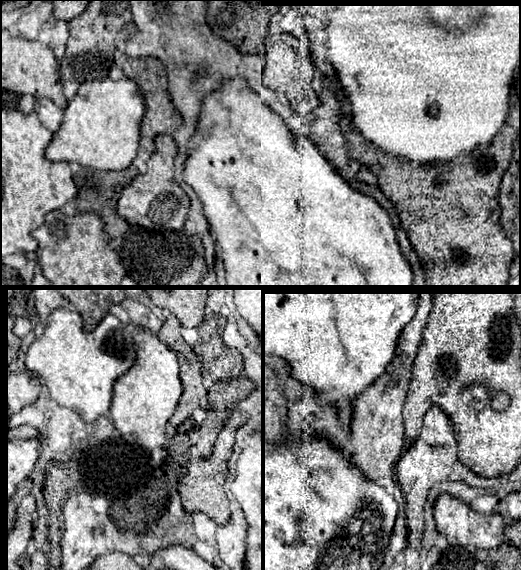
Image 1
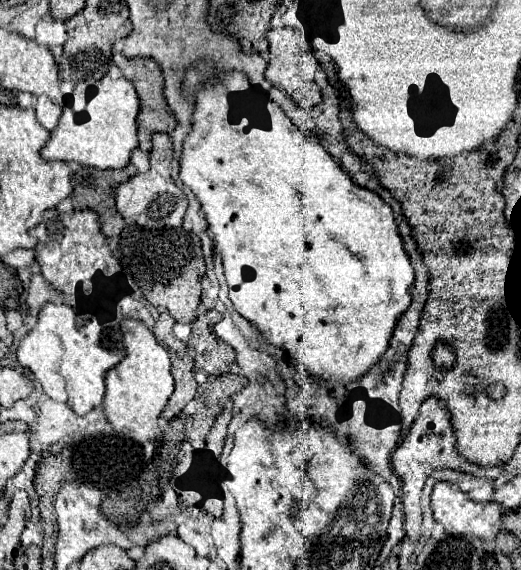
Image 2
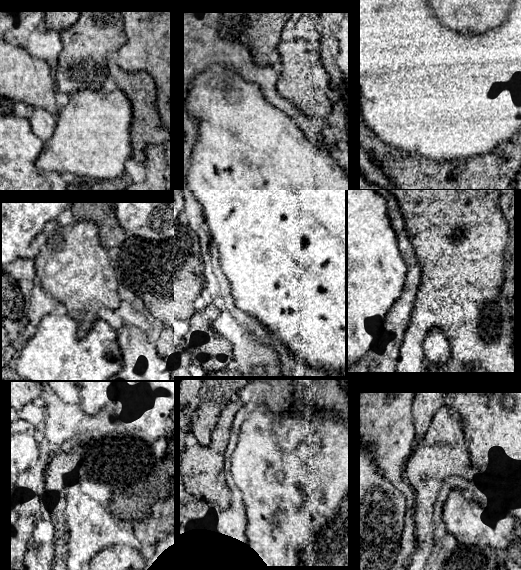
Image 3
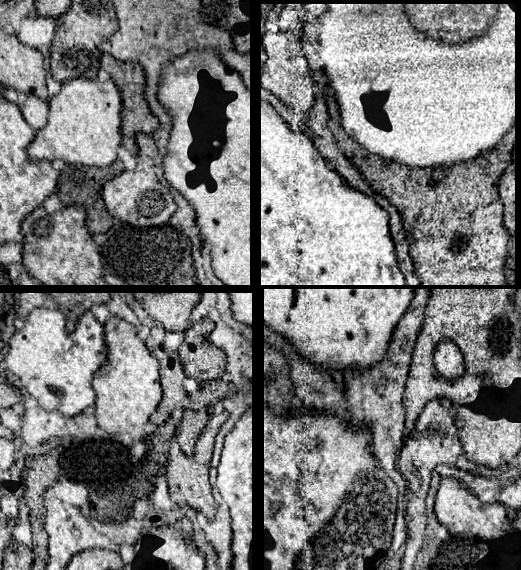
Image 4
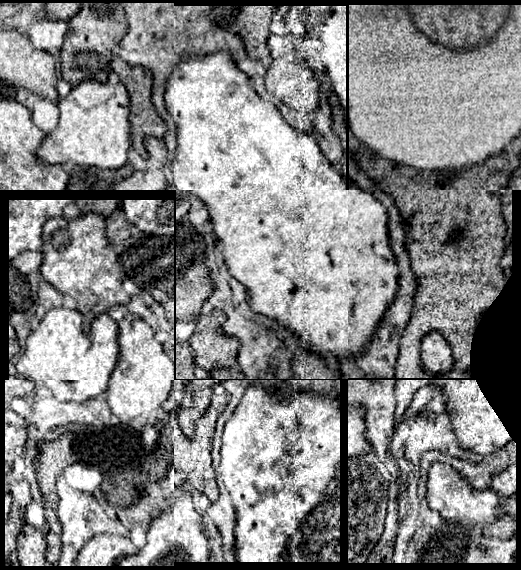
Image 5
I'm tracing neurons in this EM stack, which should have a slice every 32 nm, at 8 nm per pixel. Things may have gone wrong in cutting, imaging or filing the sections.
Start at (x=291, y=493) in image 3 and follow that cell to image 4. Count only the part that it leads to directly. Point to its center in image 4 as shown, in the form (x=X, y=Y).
(x=319, y=515)

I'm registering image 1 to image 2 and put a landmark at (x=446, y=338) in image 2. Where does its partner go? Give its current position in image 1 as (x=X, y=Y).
(x=450, y=347)

